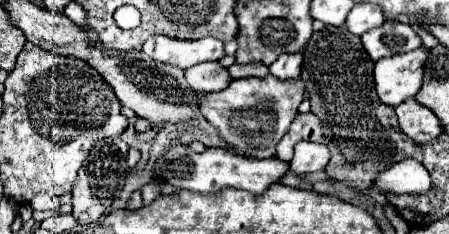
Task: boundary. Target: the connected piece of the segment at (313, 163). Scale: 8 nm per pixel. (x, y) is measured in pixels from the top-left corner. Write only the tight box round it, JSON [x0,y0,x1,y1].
[290,141,330,175]

